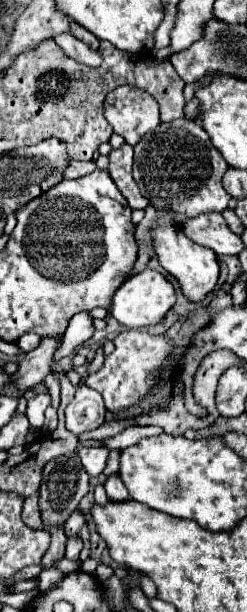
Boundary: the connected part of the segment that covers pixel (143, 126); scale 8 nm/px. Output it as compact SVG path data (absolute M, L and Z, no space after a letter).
M120 86L106 98L106 120L130 146L160 124L160 108L152 108L152 96L140 88Z

